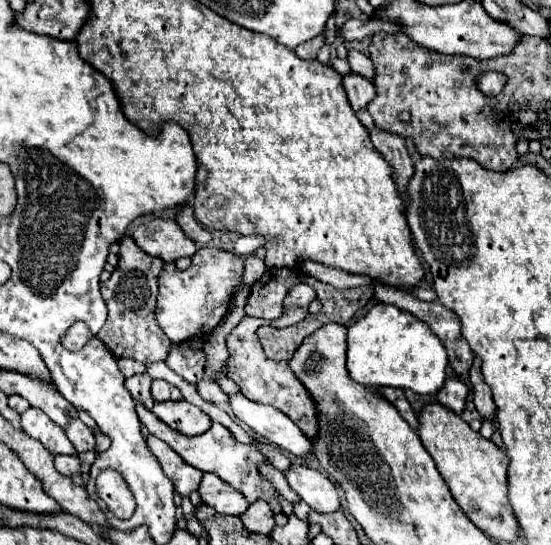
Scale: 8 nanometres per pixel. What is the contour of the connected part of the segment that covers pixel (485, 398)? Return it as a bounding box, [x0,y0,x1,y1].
[470,357,498,429]

